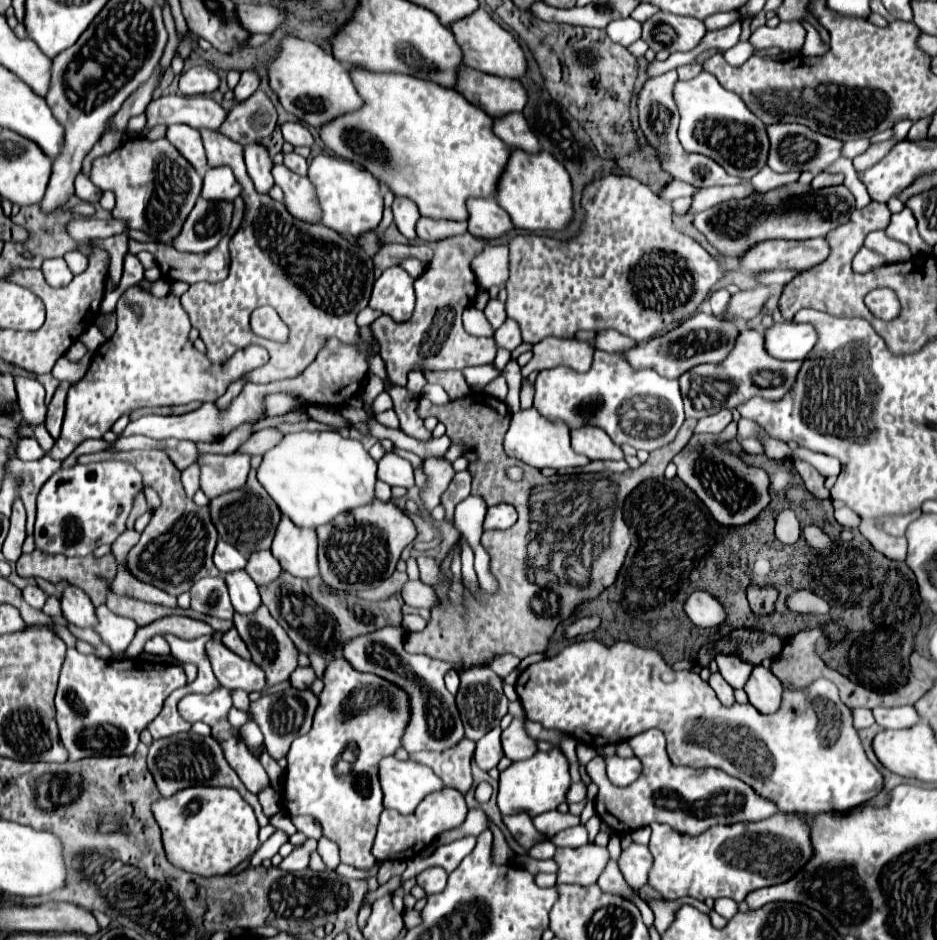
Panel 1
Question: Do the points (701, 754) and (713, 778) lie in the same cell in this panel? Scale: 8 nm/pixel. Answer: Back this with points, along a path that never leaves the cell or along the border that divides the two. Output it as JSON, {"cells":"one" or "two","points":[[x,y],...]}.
{"cells":"two","points":[[666,737],[667,755],[674,766],[689,766],[693,769],[719,768],[736,778],[740,778],[740,780],[749,784],[752,788]]}

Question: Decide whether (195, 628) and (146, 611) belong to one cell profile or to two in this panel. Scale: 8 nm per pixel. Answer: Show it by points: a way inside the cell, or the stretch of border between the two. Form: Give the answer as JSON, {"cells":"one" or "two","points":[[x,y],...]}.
{"cells":"two","points":[[139,627],[147,626],[160,618],[171,615],[202,619]]}

